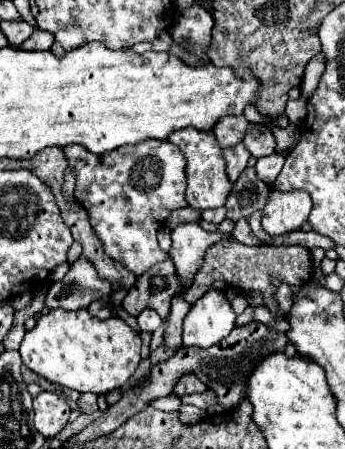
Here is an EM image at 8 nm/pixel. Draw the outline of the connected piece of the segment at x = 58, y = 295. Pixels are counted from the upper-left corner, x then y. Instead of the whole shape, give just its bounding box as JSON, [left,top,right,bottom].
[45,255,113,311]

